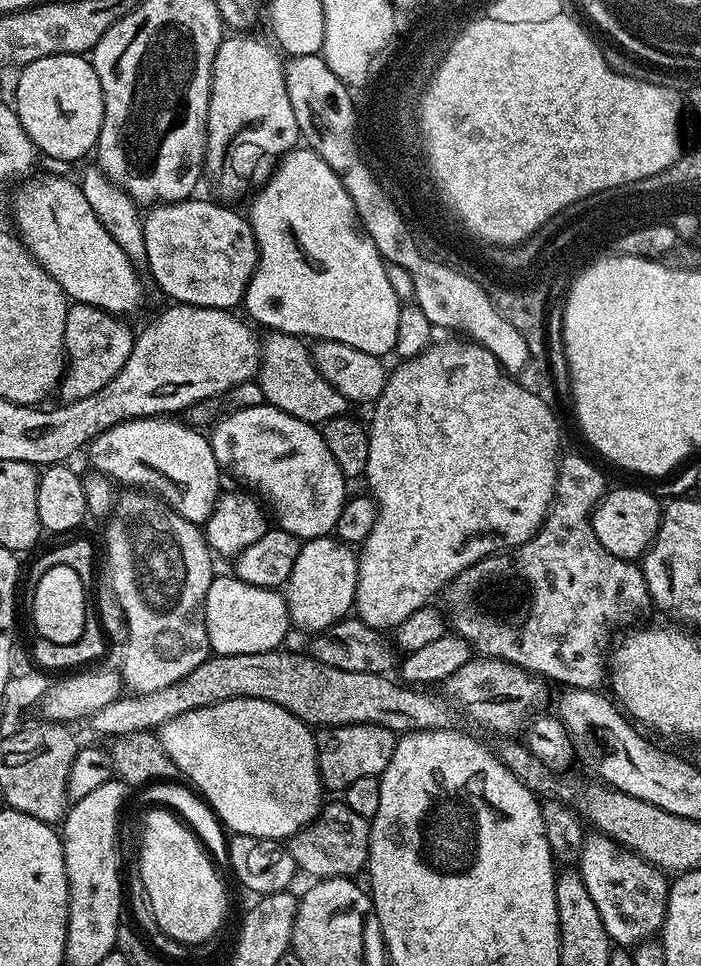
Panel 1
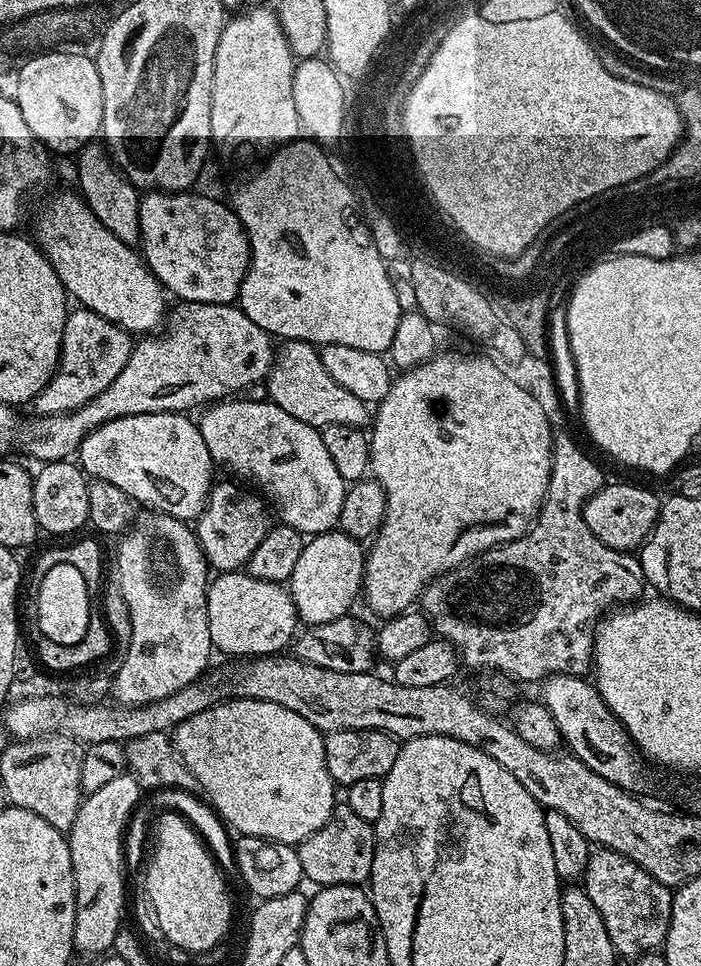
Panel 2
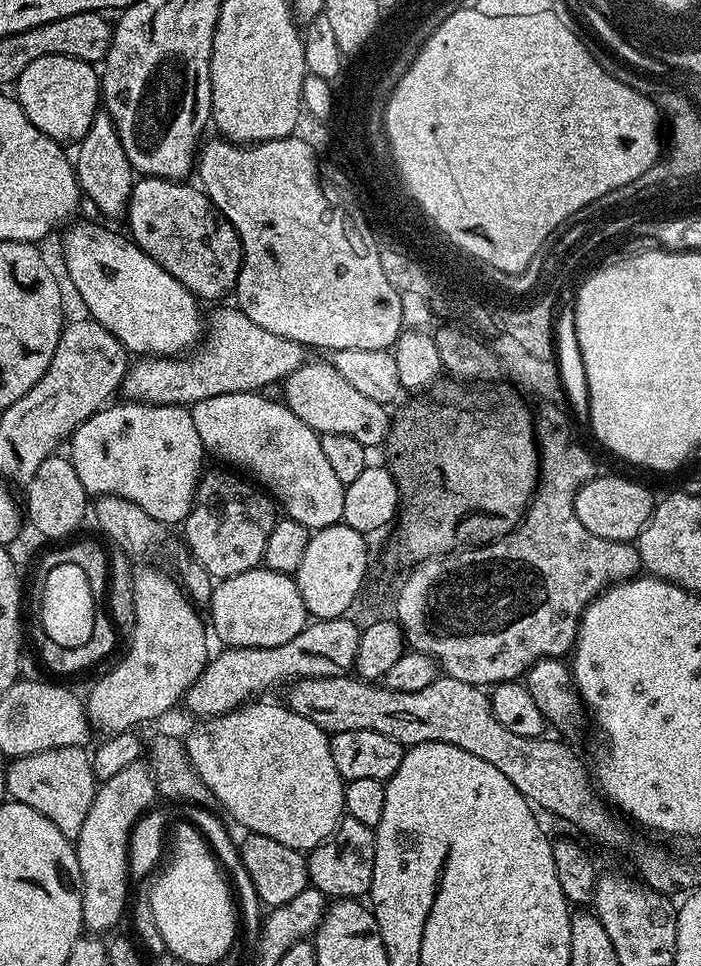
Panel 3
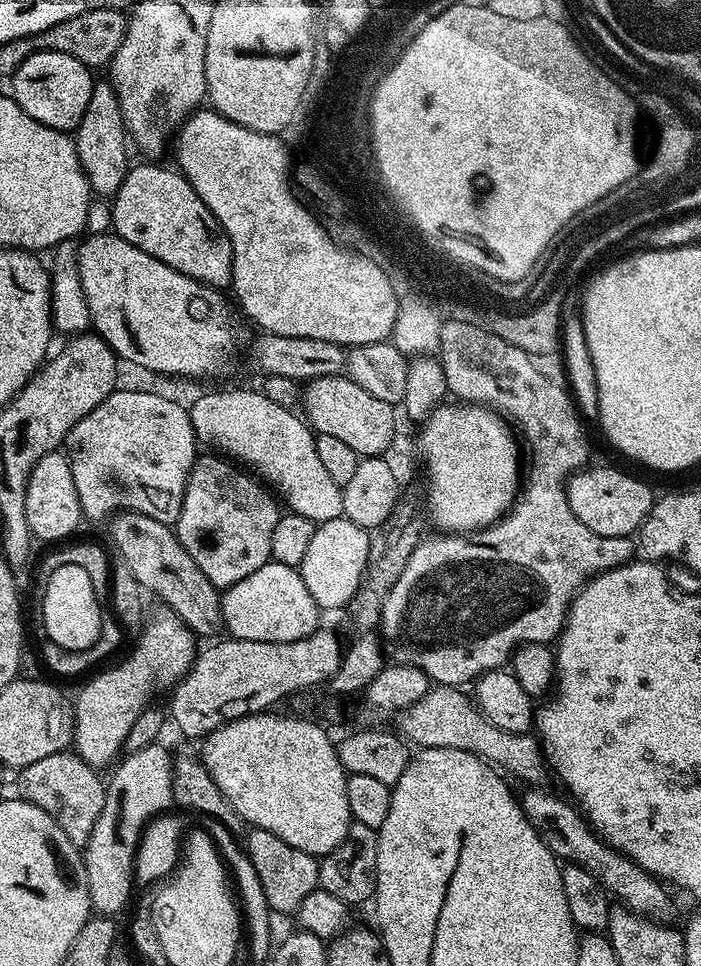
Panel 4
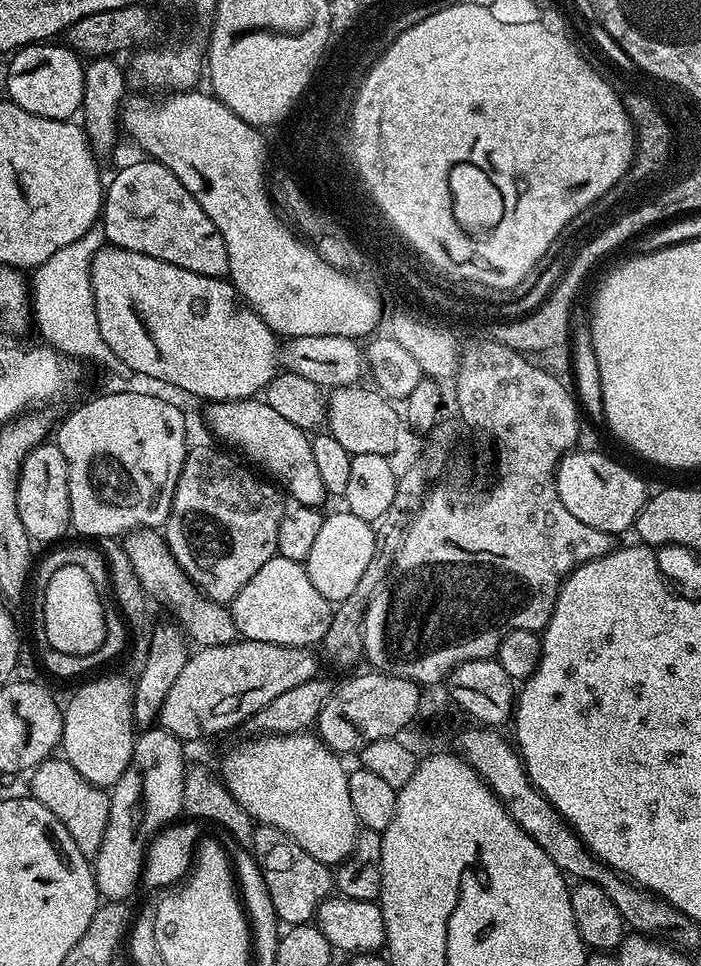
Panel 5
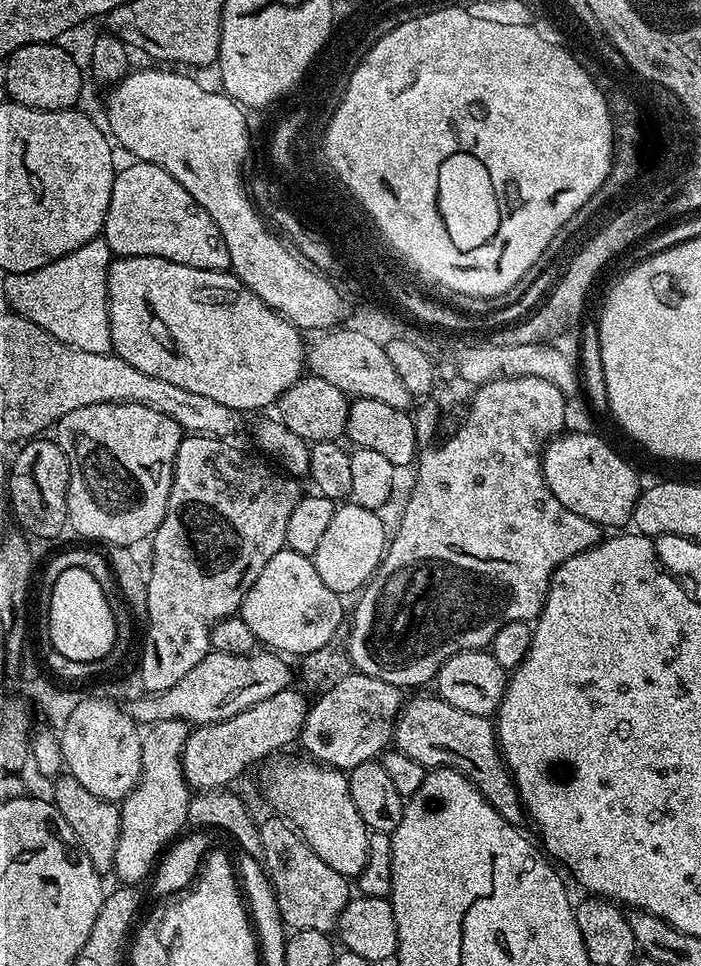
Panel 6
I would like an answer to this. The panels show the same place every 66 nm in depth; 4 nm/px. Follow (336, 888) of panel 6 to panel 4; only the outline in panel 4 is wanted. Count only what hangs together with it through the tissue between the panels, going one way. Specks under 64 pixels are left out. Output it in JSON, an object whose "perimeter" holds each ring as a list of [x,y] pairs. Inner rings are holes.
{"perimeter":[[[249,827],[246,832],[246,851],[250,862],[254,864],[255,873],[262,882],[263,893],[271,911],[295,913],[302,900],[306,898],[320,882],[320,860],[306,854],[302,850],[294,850],[290,842],[282,842],[278,834],[270,834],[270,830]]]}

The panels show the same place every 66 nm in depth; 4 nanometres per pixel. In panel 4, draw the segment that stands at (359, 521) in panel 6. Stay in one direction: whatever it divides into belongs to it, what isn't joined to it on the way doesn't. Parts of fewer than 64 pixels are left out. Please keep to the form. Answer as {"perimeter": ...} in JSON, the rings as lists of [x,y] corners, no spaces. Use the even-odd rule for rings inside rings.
{"perimeter":[[[343,518],[327,520],[316,526],[316,533],[310,538],[306,558],[302,558],[298,571],[302,582],[306,582],[306,590],[310,590],[310,598],[314,598],[320,609],[347,609],[364,577],[370,554],[369,535],[369,529]]]}

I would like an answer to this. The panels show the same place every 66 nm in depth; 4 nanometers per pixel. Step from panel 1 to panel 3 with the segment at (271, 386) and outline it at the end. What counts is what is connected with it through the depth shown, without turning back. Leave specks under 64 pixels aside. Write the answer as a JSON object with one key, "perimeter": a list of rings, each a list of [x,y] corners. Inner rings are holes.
{"perimeter":[[[306,362],[298,370],[294,370],[282,382],[282,400],[291,412],[302,418],[302,422],[306,422],[306,426],[310,426],[315,432],[350,434],[354,442],[362,442],[362,446],[369,450],[375,449],[375,444],[383,445],[388,439],[389,409],[374,402],[374,398],[366,398],[366,394],[359,392],[355,386],[350,386],[350,382],[346,382],[342,374],[338,374],[331,362]]]}

